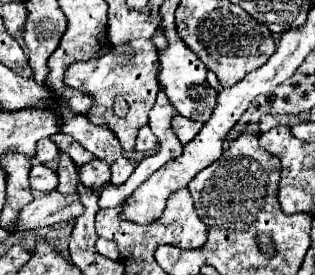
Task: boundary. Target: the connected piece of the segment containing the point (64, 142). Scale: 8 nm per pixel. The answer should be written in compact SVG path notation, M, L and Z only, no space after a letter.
M55 133L51 139L53 139L53 141L57 143L57 147L59 147L63 153L67 153L67 155L75 161L75 165L79 165L79 167L95 159L95 155L87 153L87 149L83 149L83 145L79 145L73 137L67 137L67 135L63 135L63 133Z

